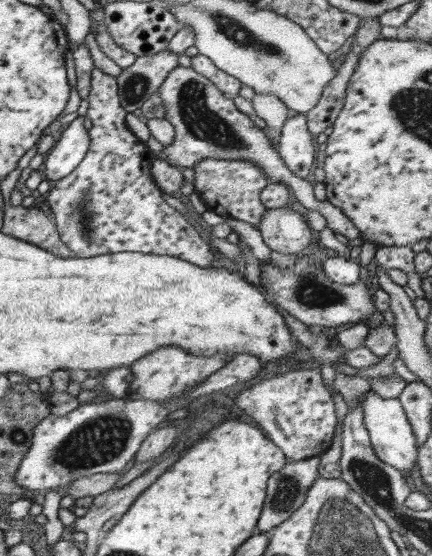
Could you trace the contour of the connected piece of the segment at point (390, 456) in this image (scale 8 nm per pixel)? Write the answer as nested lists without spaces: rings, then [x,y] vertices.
[[[368,389],[362,399],[362,420],[374,454],[387,465],[409,473],[416,464],[416,443],[411,426],[397,398],[385,399]]]

